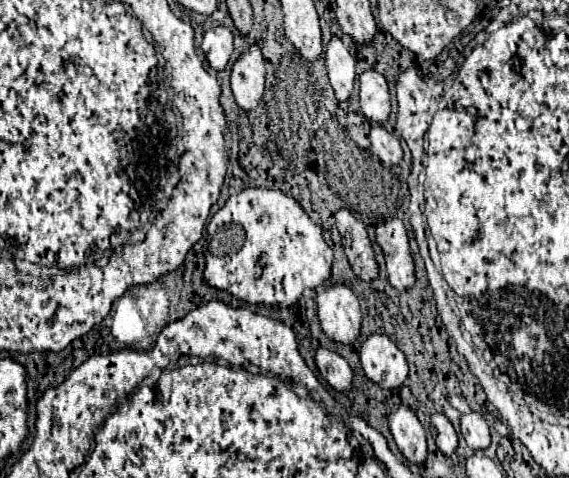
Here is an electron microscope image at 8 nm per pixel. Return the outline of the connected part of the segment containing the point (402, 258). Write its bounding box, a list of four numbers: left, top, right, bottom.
[375,219,415,291]

